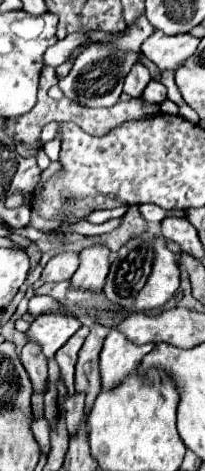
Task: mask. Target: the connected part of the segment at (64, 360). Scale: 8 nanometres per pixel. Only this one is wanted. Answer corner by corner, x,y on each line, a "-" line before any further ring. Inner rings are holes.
81,327
73,339
69,339
69,343
65,343
65,347
61,347
61,351
57,351
55,359
59,363
59,369
61,369
61,377
65,381
65,387
67,387
67,397
75,393
75,363
77,363
77,353
79,349
83,347
83,341
85,337
89,335
89,327

